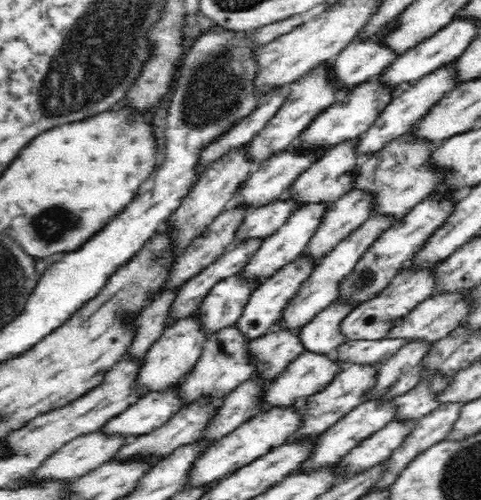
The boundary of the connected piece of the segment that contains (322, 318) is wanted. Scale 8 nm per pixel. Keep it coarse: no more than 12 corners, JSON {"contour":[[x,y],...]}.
{"contour":[[334,301],[297,331],[302,349],[331,355],[356,305]]}

